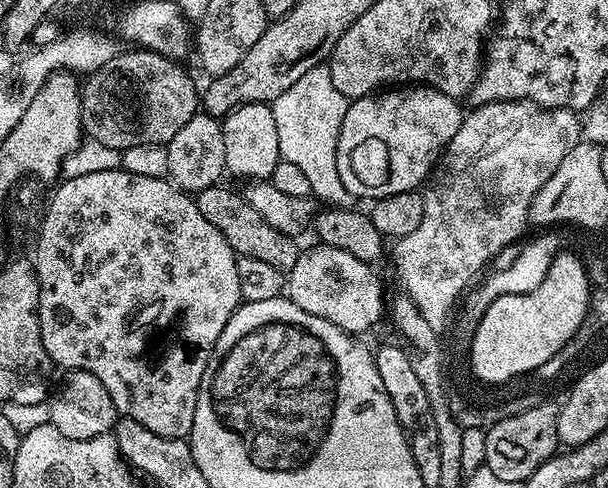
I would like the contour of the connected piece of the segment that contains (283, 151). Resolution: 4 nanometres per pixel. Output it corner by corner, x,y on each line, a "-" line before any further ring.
323,65
316,69
308,69
308,73
304,73
304,77
300,77
300,81
296,81
296,85
292,85
292,89
288,89
285,93
280,93
280,97
276,97
273,101
274,116
276,117
276,141
278,142
278,154
284,161
292,161
292,165
297,165
306,175
307,180
312,184
312,196
315,200
321,201
330,207
350,207
352,196
348,193
348,189
344,189
344,181
340,181
340,169
336,169
336,145
338,144
338,134
340,133
340,125
344,125
344,113
349,109
351,100
344,97
344,93
340,93
340,89
336,89
336,85
332,85
332,73
329,66

